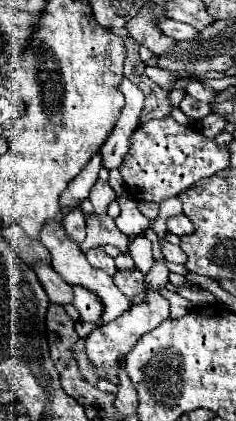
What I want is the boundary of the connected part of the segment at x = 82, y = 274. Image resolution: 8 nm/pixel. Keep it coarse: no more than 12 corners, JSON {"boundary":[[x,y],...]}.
{"boundary":[[60,217],[46,223],[40,243],[54,271],[70,285],[96,293],[102,323],[130,301],[104,271],[90,267],[80,243],[68,239]]}

